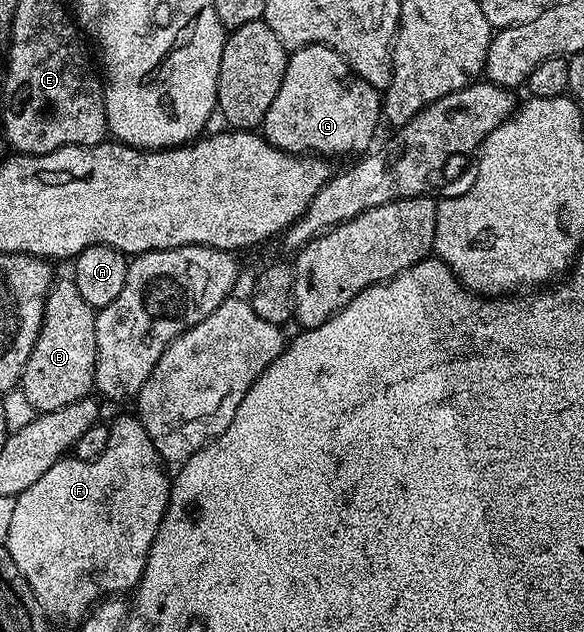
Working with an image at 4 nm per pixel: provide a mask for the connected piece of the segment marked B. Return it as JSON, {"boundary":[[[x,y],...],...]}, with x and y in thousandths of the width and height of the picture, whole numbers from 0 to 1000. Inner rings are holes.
{"boundary":[[[96,440],[89,446],[77,475],[74,513],[57,546],[57,559],[43,578],[36,608],[43,628],[50,628],[50,641],[57,641],[62,652],[104,649],[158,623],[166,565],[164,497],[164,487],[139,470],[127,440]]]}

